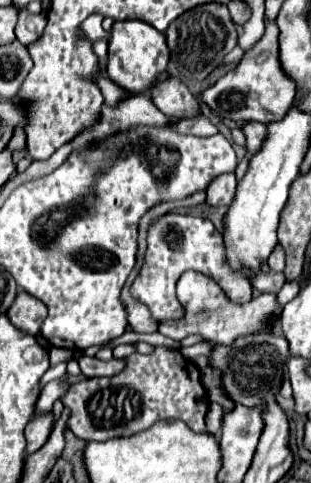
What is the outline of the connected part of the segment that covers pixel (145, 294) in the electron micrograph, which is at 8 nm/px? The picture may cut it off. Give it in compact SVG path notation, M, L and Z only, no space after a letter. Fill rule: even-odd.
M177 213L161 215L149 225L147 251L143 257L141 271L129 289L131 297L147 305L153 319L159 323L167 319L181 319L185 315L185 307L179 303L175 295L175 285L177 279L189 269L215 279L223 289L223 293L229 297L229 301L233 303L251 301L249 283L245 283L245 279L237 279L237 275L233 275L229 267L225 267L225 245L215 225L201 217L177 215Z

